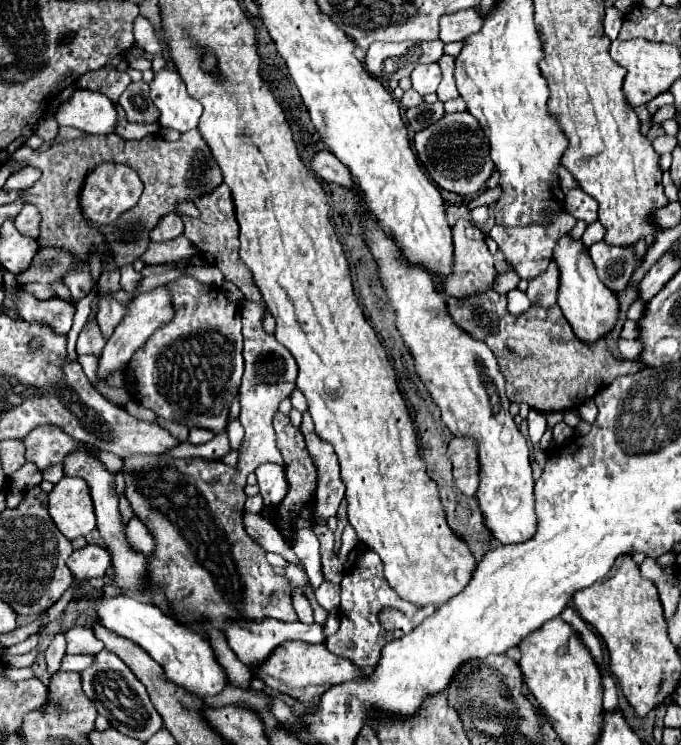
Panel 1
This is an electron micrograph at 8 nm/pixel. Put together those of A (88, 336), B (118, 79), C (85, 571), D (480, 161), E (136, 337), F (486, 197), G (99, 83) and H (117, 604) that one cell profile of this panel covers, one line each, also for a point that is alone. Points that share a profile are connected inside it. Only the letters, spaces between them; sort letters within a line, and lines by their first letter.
A
B G
C
D
E
F
H

